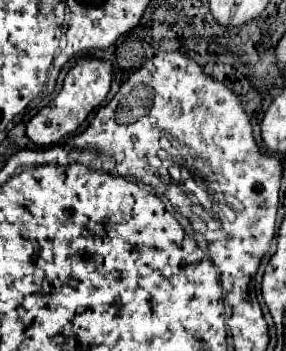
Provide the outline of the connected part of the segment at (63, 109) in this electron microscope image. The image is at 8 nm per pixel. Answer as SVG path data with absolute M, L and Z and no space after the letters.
M82 57L68 73L62 83L60 93L38 111L36 117L30 119L26 125L26 135L36 143L36 145L52 145L58 143L64 135L74 133L86 117L106 99L110 91L110 81L112 81L112 65L108 61L96 59L96 57Z

